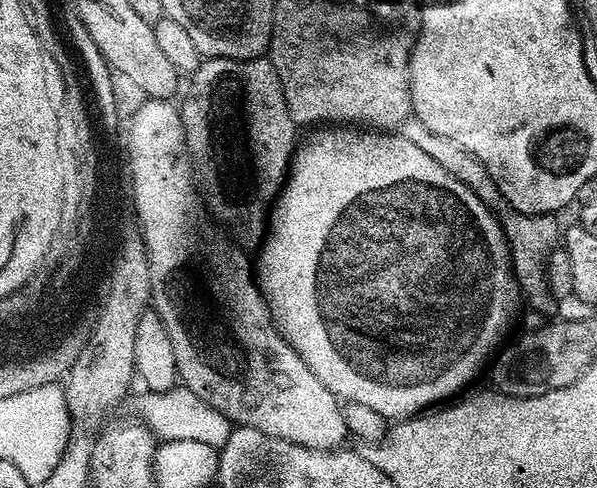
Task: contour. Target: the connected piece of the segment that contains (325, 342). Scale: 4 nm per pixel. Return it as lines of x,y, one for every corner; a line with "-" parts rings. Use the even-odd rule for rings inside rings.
321,128
310,134
313,135
310,136
309,142
303,143
304,141
302,141
296,147
289,173
283,183
283,189
272,207
271,217
267,222
267,233
259,247
261,259
255,262
255,281
265,296
265,303
268,304
269,311
273,314
273,320
277,323
277,328
281,331
282,336
291,344
291,348
295,348
295,352
299,352
303,364
307,364
307,368
311,368
311,372
315,372
315,376
319,376
321,383
332,394
336,394
338,399
363,404
366,408
372,408
374,412
379,412
379,416
383,416
386,420
404,420
424,415
430,408
440,407
442,404
456,399
462,393
460,390
480,372
481,365
489,357
492,359
498,353
498,351
496,352
497,345
508,336
509,329
512,328
513,321
517,318
517,305
520,302
522,304
523,295
513,271
513,260
510,258
505,232
502,230
498,215
483,205
479,196
475,196
475,192
471,192
471,188
459,184
459,180
455,180
455,176
451,176
451,172
447,172
447,168
442,168
437,161
431,160
431,156
427,156
427,152
422,152
417,145
411,144
411,140
407,140
400,133
366,132
361,128

